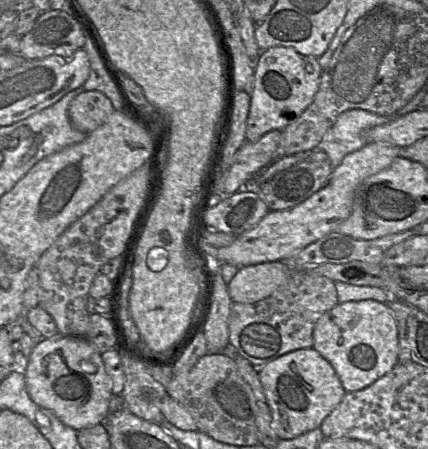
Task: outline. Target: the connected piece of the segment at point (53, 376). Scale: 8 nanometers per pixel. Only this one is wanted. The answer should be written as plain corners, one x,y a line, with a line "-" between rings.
85,337
42,338
24,360
22,370
30,398
39,406
51,411
65,425
79,431
104,423
112,396
112,380
106,373
101,353

